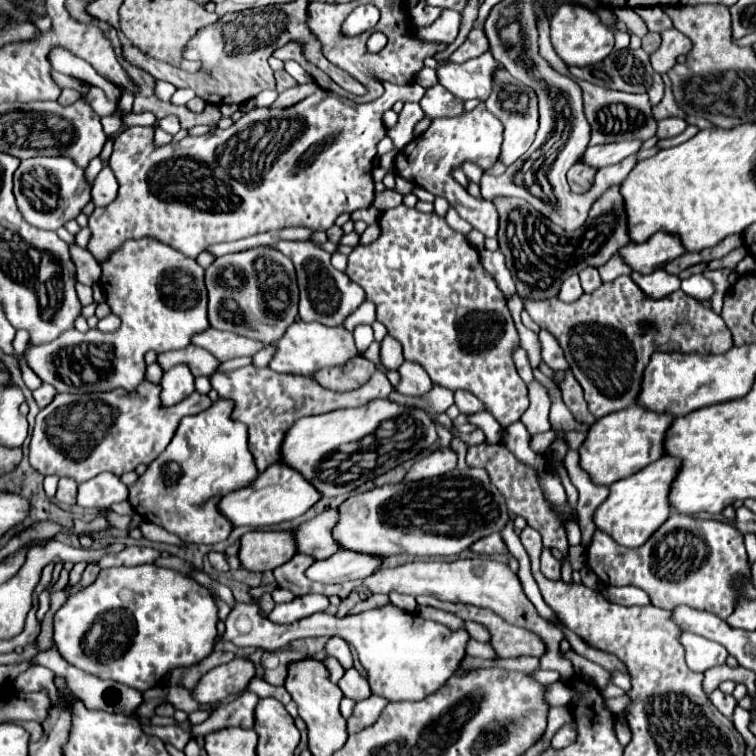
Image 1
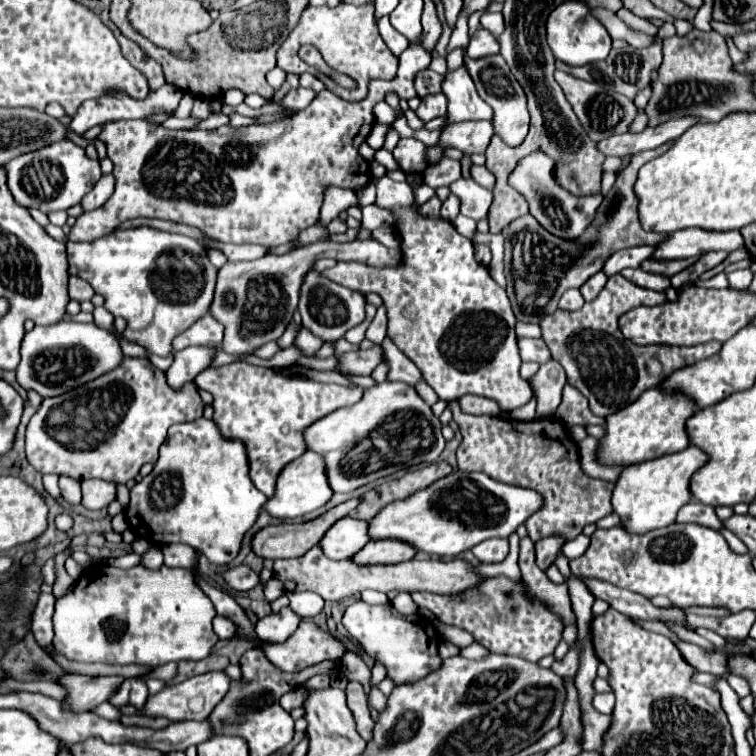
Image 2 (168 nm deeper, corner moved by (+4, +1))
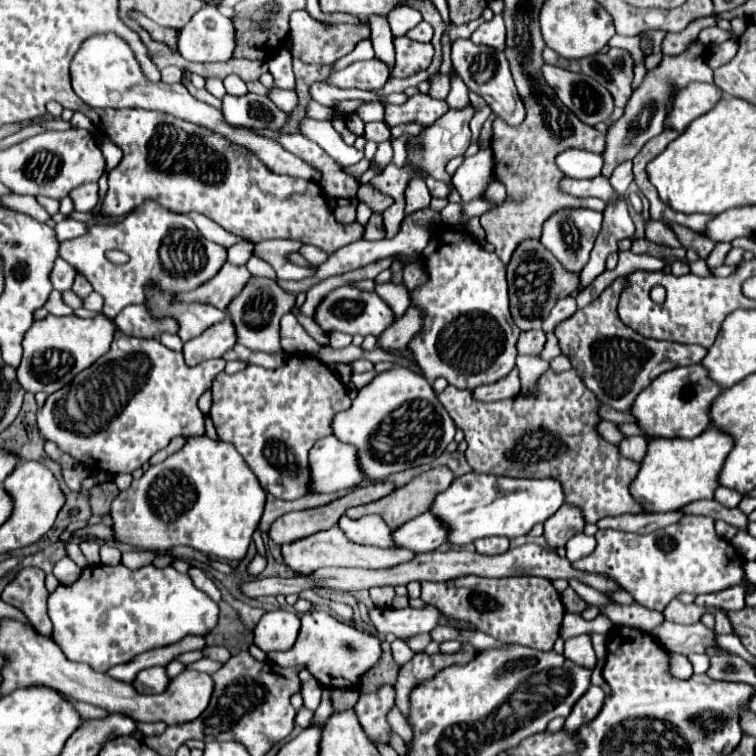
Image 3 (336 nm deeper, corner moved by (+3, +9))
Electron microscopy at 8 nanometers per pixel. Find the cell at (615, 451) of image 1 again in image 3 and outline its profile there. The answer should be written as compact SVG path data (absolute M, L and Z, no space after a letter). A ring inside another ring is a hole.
M700 364L674 368L658 376L650 388L638 394L630 414L646 438L696 438L710 426L708 410L718 394L720 388L706 376L706 370Z

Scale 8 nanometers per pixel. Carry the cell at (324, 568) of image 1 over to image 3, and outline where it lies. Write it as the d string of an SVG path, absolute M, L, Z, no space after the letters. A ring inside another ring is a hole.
M430 512L394 528L390 536L398 548L406 548L416 554L436 550L446 542L446 530L442 530L442 522L438 522L436 516L430 516Z

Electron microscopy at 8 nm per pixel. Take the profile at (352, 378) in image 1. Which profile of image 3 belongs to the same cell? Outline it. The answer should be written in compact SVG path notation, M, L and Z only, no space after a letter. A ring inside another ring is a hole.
M408 308L400 320L390 324L376 338L376 348L404 350L406 344L410 342L410 336L414 336L414 332L418 332L420 326L422 326L422 312L418 312L418 308Z

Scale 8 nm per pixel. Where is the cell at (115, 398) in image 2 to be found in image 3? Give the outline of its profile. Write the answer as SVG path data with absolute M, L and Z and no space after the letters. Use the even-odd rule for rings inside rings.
M116 332L114 342L112 342L112 348L110 348L110 352L106 352L106 356L102 356L102 360L98 360L98 362L92 364L90 368L82 370L68 386L60 388L58 392L54 392L54 394L50 394L50 396L46 398L46 404L38 410L38 430L40 430L40 436L42 436L44 440L54 442L62 452L70 454L74 460L78 460L80 464L84 464L88 470L100 470L100 472L106 472L108 476L114 476L114 474L120 474L120 472L128 472L128 474L130 474L132 470L142 468L142 464L148 462L148 458L150 458L152 454L156 454L158 450L166 448L168 442L170 442L174 436L204 434L204 414L202 414L200 408L198 408L198 398L202 396L202 392L204 392L206 388L210 388L214 376L224 370L224 364L226 364L224 360L206 360L206 362L202 362L202 364L190 368L190 366L184 364L184 358L182 358L180 352L168 350L168 348L162 346L158 340L142 340L142 338L132 338L132 336L126 336L126 334L122 334L122 332Z

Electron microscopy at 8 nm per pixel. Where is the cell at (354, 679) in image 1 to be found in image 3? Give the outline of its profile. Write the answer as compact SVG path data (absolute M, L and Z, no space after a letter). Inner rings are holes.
M394 706L388 713L387 720L392 730L397 733L403 741L408 744L412 740L412 730L405 720L405 717L399 711L397 706Z

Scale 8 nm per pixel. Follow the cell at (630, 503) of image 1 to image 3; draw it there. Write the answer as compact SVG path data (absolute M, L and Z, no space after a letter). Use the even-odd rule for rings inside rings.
M706 428L692 440L650 440L640 470L630 482L630 494L650 514L670 512L702 498L714 498L716 476L730 450L732 438L716 428Z

